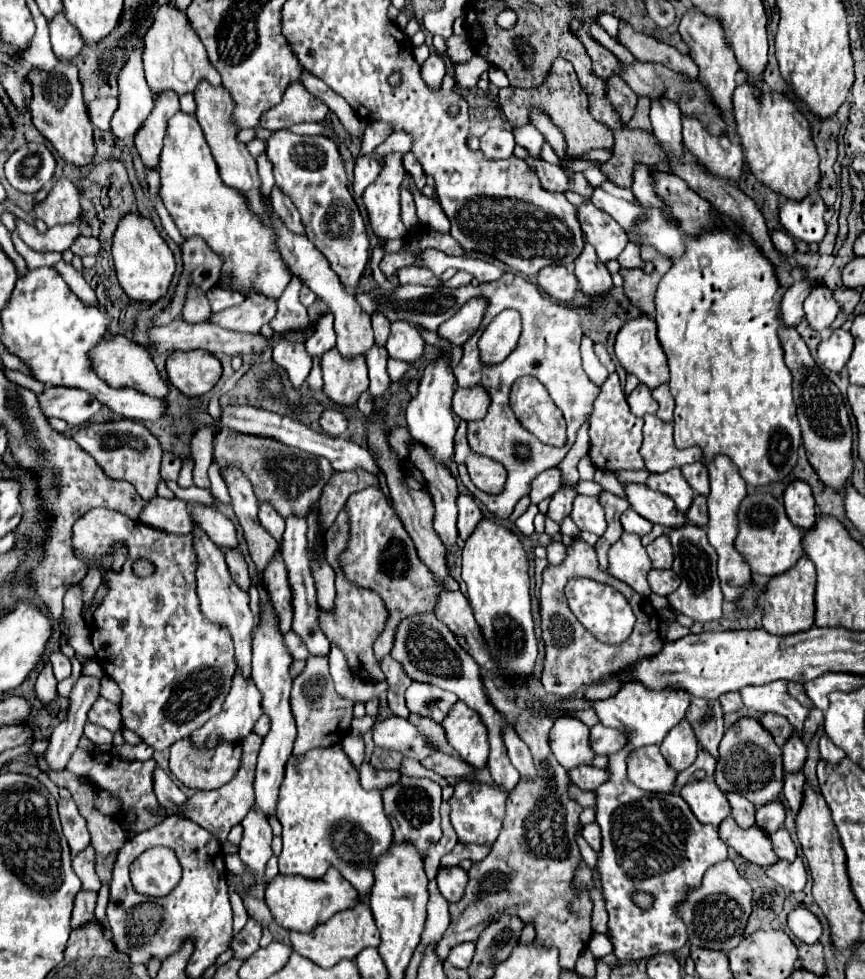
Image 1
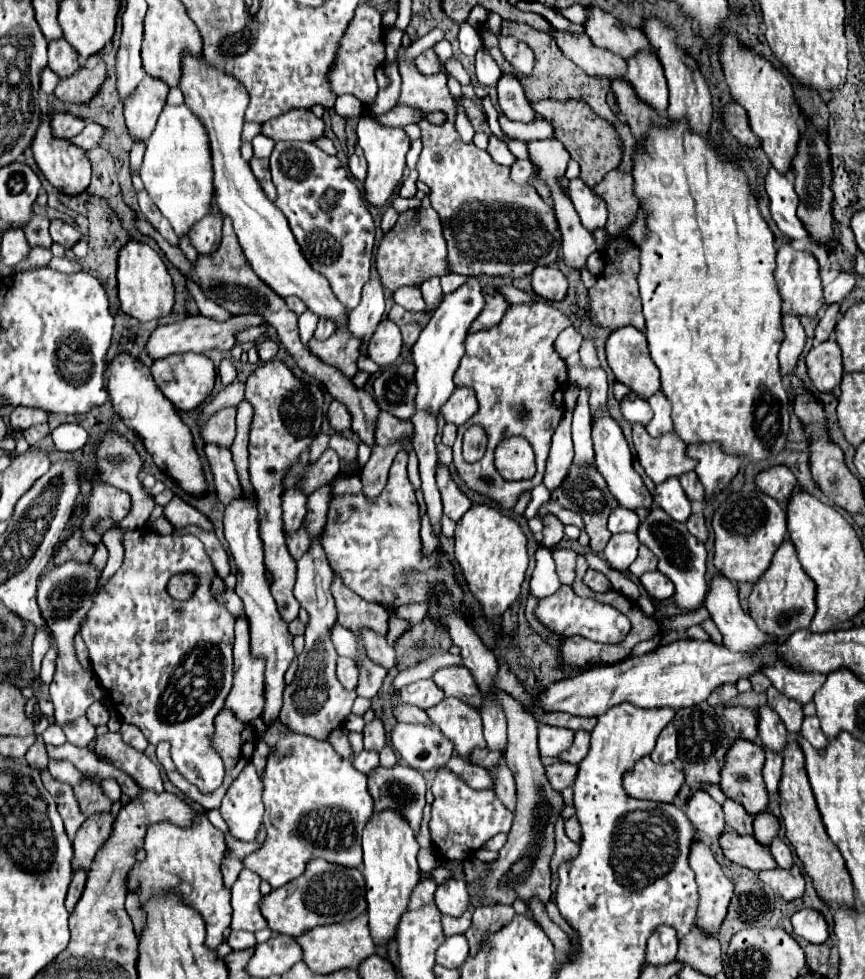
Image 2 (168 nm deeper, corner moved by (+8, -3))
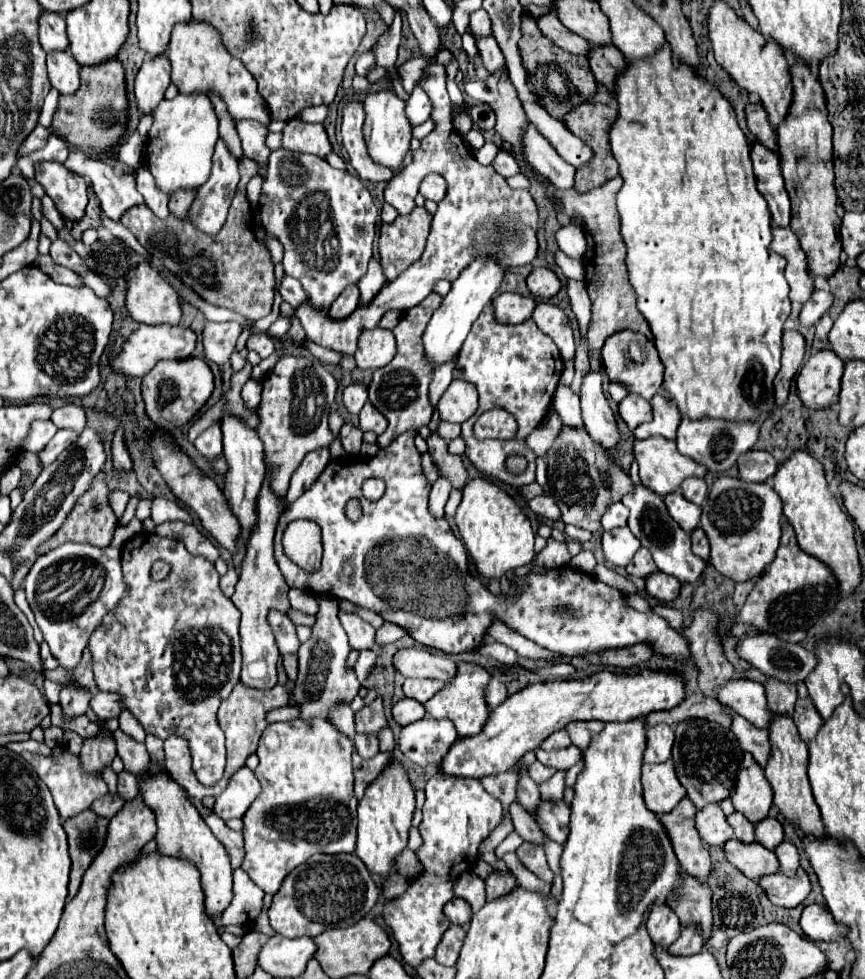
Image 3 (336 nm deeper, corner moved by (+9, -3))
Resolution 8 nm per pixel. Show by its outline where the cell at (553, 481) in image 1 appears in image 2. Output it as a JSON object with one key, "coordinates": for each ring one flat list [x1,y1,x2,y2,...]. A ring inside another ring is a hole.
{"coordinates":[[566,410,560,426,556,428,554,436,552,436,552,446,550,446,550,456,546,460,546,474,544,474,544,484,548,486,548,490,554,490,562,484,562,480,566,478,572,458,574,458,574,450,572,450,572,438,570,438,570,430,566,428,570,424,572,418,572,410]]}

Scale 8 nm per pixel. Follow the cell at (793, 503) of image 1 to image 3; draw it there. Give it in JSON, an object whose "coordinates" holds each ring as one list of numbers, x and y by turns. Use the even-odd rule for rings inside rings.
{"coordinates":[[749,450,743,456,739,456,737,464,741,480,759,482,759,484,771,480,779,468,777,460,769,452,757,452,757,450]]}

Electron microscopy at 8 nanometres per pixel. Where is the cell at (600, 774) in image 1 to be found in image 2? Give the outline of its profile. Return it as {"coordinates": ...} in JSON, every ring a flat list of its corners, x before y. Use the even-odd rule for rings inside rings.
{"coordinates":[[556,762,556,764,550,764,546,766,546,776,548,776,548,782,552,784,554,790,562,792,564,788,572,786,572,780,576,778,576,772,578,768,572,766,572,764,562,764,562,762]]}

